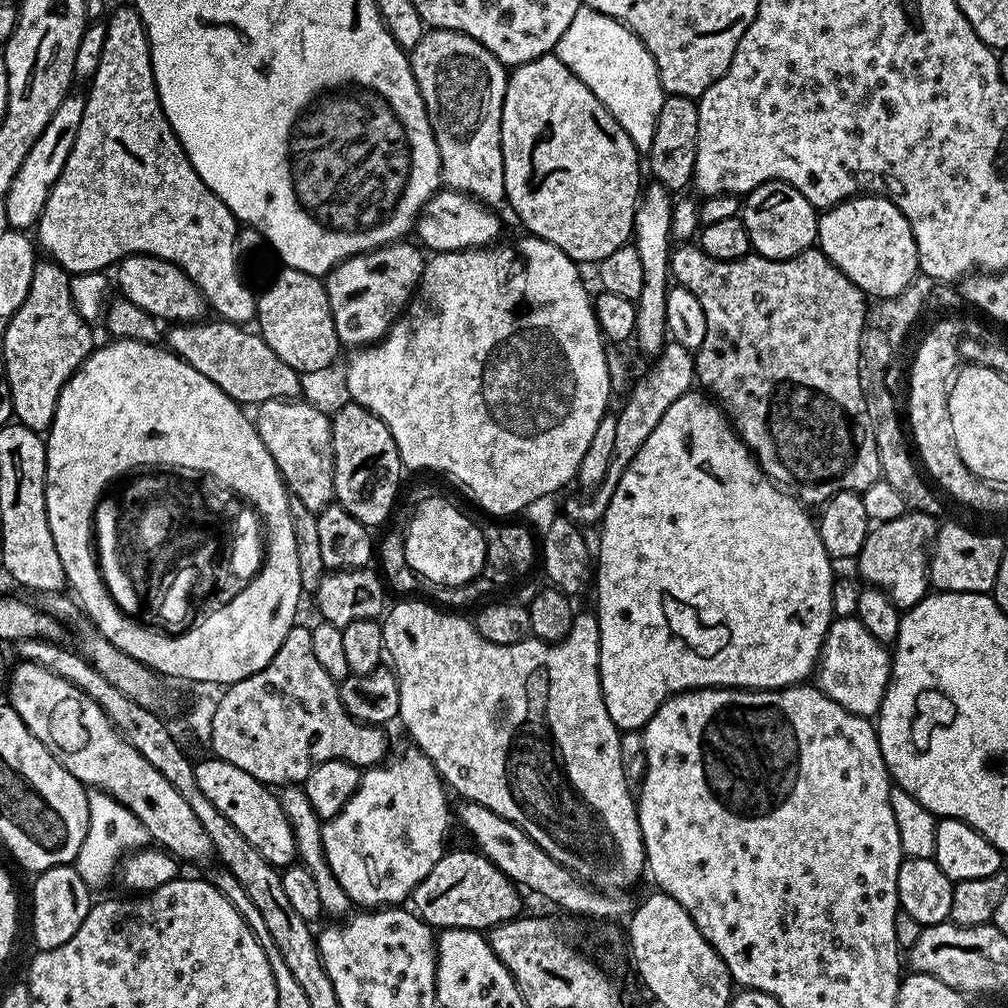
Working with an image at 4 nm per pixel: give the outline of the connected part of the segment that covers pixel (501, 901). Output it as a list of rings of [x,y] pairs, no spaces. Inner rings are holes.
[[[445,851],[444,857],[418,882],[410,897],[411,907],[433,929],[475,928],[491,930],[521,915],[521,889],[502,870],[494,867],[479,851]],[[413,904],[413,905],[412,905]]]

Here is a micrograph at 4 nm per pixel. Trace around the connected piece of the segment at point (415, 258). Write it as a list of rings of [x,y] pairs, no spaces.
[[[397,242],[375,248],[373,252],[359,252],[327,273],[324,288],[328,292],[341,345],[367,346],[376,343],[407,308],[416,285],[423,277],[426,263],[425,253],[415,243],[408,243]]]

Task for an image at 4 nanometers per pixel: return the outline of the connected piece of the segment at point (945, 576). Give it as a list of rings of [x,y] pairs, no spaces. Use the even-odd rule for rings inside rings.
[[[941,523],[936,530],[934,547],[928,561],[928,579],[938,592],[987,592],[996,587],[998,570],[1006,555],[1004,540],[1000,536],[983,536],[971,532],[960,524]]]

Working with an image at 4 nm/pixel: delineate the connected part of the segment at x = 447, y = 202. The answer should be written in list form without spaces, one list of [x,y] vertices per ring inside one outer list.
[[[442,188],[428,200],[420,215],[416,217],[414,236],[417,236],[415,239],[432,254],[463,252],[466,248],[488,246],[499,241],[496,239],[500,236],[500,220],[493,212],[495,211],[491,207],[469,193]]]

